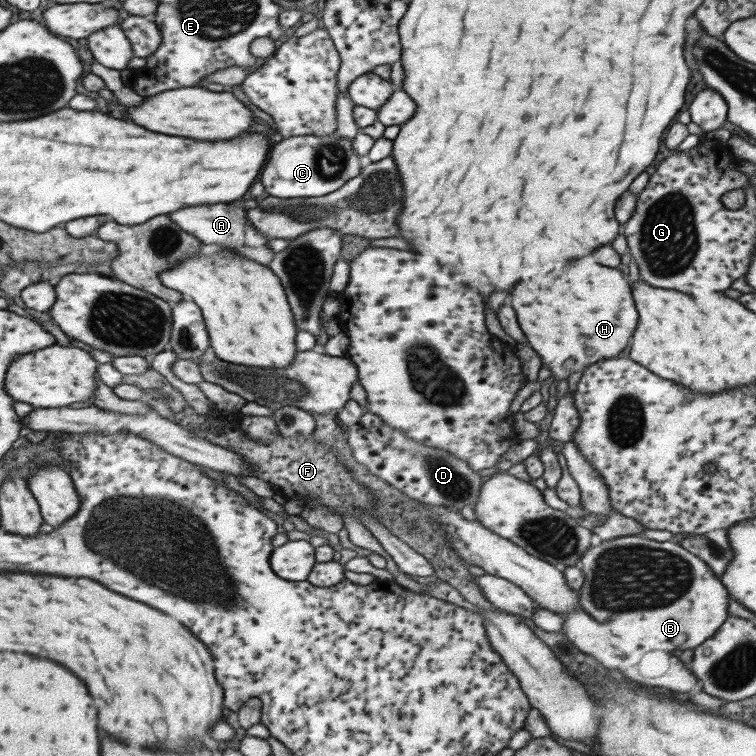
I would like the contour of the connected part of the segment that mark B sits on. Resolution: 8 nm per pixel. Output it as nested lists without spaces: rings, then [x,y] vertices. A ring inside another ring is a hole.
[[[631,535],[601,541],[583,552],[577,566],[583,573],[583,584],[577,596],[580,608],[595,622],[609,624],[615,634],[619,632],[639,632],[643,646],[652,652],[660,650],[689,650],[695,648],[715,634],[719,625],[728,617],[729,594],[725,586],[715,578],[715,573],[705,562],[695,558],[677,542],[657,542],[643,536]],[[645,600],[659,600],[661,604],[645,606]]]

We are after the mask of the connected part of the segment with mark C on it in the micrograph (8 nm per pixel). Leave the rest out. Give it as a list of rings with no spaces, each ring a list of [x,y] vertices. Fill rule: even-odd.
[[[335,132],[323,136],[307,134],[283,138],[267,150],[267,160],[261,168],[259,182],[264,186],[264,193],[275,198],[315,198],[325,196],[341,188],[351,178],[355,178],[365,162],[365,159],[359,158],[355,149],[351,147],[351,139],[335,135]]]

